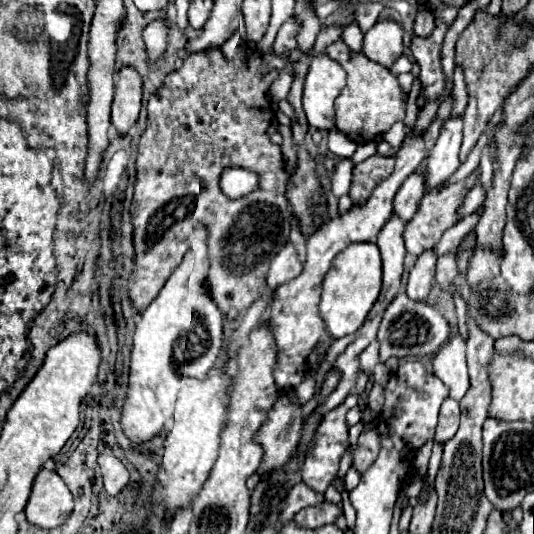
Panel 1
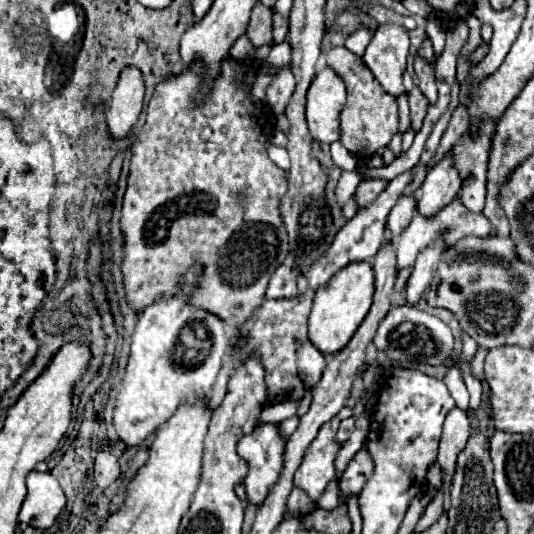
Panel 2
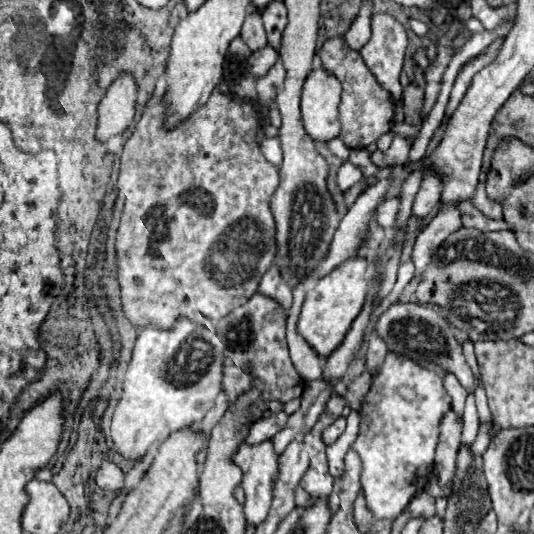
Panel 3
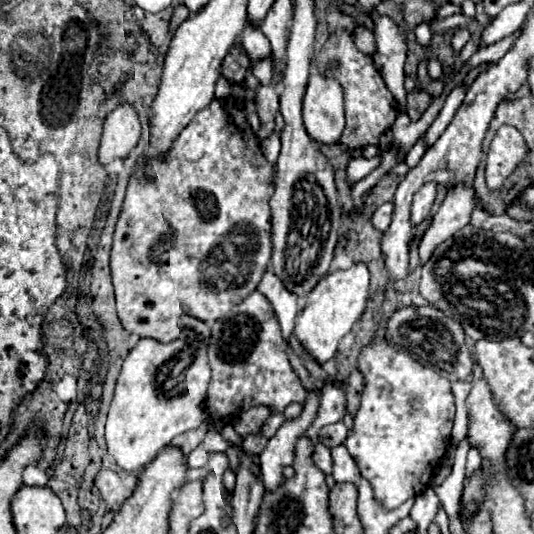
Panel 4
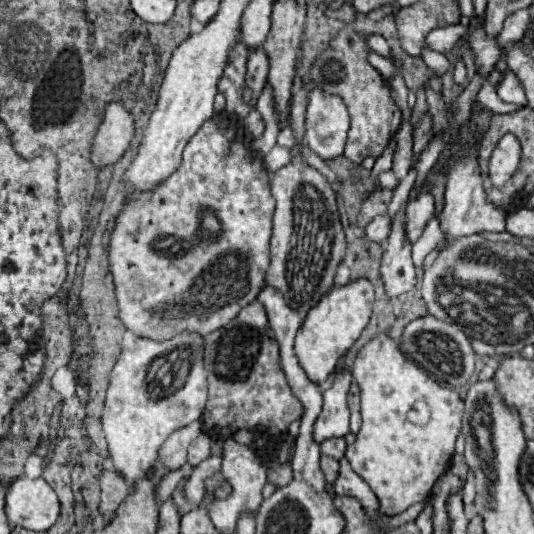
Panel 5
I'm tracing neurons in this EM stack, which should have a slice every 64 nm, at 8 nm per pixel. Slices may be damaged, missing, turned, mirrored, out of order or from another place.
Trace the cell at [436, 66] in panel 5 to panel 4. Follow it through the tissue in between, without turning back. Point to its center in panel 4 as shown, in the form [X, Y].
[423, 35]

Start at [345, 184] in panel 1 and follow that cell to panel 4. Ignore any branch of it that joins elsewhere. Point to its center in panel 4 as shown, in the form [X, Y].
[358, 169]

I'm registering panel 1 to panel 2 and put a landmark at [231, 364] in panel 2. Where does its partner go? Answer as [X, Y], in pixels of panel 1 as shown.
[229, 363]

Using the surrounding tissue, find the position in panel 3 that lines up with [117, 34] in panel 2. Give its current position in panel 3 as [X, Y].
[112, 27]

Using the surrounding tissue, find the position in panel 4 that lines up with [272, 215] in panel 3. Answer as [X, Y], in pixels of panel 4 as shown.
[274, 213]

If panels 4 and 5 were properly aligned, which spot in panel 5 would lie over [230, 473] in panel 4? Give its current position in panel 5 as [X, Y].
[233, 482]

